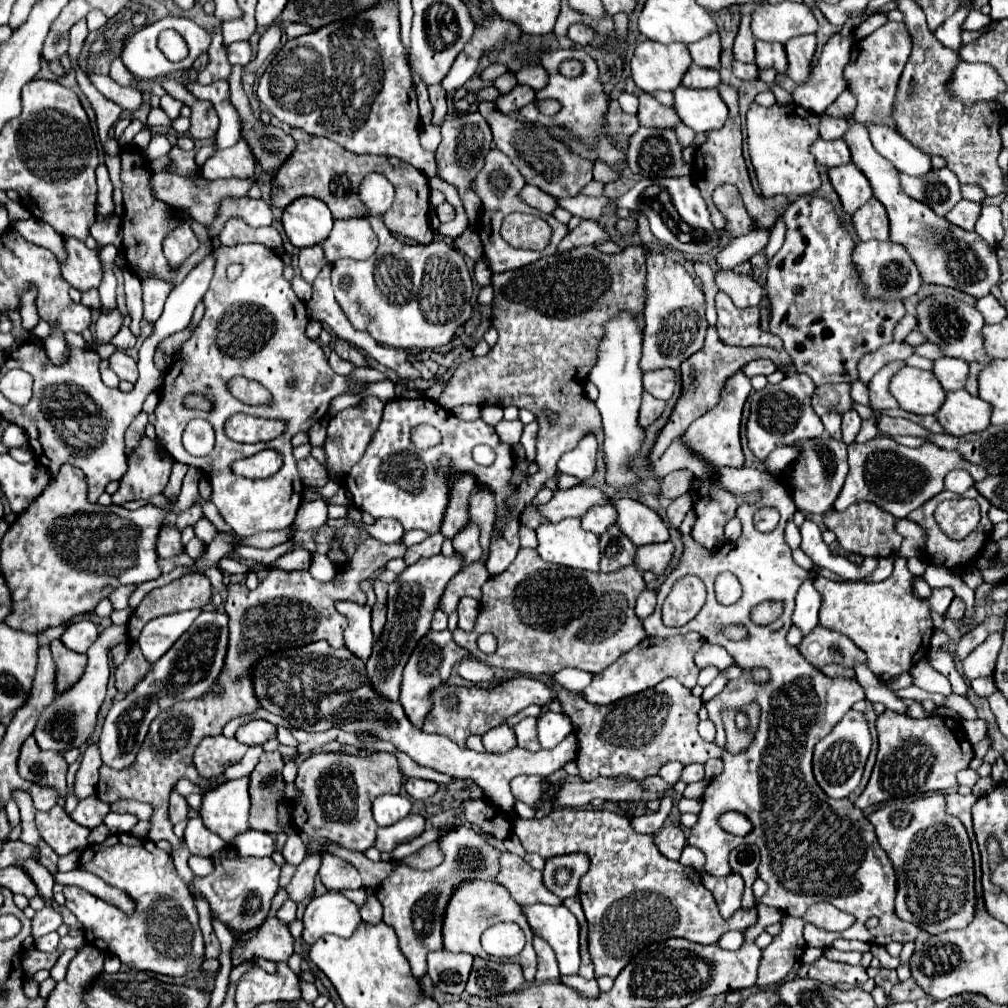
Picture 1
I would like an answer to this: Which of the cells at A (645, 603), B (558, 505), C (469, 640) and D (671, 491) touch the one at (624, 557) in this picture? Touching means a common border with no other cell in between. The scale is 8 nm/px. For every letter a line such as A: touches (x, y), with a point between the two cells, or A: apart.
A: apart
B: apart
C: touches (616, 570)
D: apart

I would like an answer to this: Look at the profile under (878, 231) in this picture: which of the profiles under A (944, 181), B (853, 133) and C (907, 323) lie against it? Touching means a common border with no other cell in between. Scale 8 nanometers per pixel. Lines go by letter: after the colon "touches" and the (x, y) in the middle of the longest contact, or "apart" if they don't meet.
A: apart
B: touches (886, 212)
C: apart

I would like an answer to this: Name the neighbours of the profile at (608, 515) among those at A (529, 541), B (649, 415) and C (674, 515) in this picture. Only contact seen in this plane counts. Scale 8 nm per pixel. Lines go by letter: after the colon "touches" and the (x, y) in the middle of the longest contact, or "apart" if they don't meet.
A: apart
B: apart
C: apart

